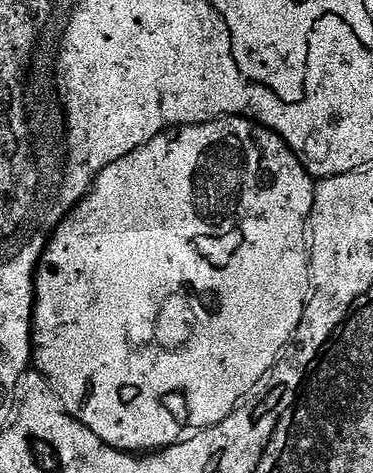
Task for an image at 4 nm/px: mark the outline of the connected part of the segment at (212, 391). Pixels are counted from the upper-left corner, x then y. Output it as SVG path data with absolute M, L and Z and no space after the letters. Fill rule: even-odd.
M216 117L208 121L199 121L196 125L183 125L177 131L167 132L165 135L155 135L145 144L123 152L119 165L107 169L102 181L97 183L93 194L86 200L82 209L74 214L65 224L61 224L56 239L50 245L50 253L41 264L38 272L37 284L39 286L38 320L36 336L36 363L39 374L48 382L49 388L62 400L62 408L78 418L82 425L92 431L102 441L114 441L117 445L158 445L158 441L170 441L186 421L190 421L192 428L198 430L198 421L207 421L211 425L219 425L223 419L239 408L238 400L249 389L254 388L266 375L271 372L278 358L282 355L290 340L298 330L302 321L302 312L306 309L308 300L308 286L310 285L310 258L308 256L308 222L310 208L314 205L315 182L308 172L307 166L298 159L297 153L282 140L281 137L270 132L269 129L253 122L249 117Z

